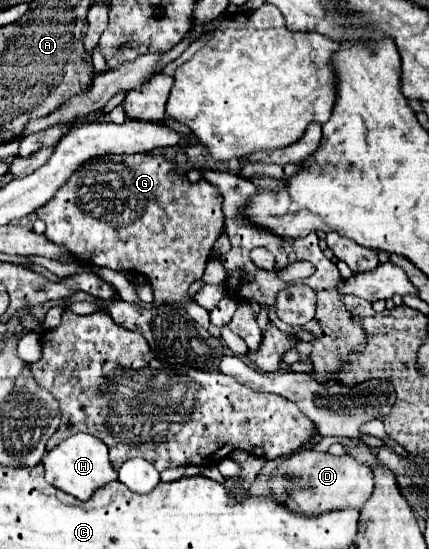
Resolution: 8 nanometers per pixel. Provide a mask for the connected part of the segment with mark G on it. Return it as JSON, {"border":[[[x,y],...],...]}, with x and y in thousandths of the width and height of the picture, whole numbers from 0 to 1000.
{"border":[[[308,281],[308,284],[242,284],[242,288],[219,288],[205,291],[200,299],[191,299],[168,321],[163,328],[126,353],[126,361],[117,368],[107,368],[98,379],[89,379],[89,397],[107,404],[107,430],[112,437],[121,437],[126,444],[140,444],[145,452],[154,452],[172,470],[182,470],[186,477],[200,481],[224,481],[224,485],[247,485],[261,492],[294,492],[294,495],[317,495],[331,499],[340,506],[350,506],[354,528],[359,528],[359,554],[378,557],[378,554],[443,554],[452,550],[452,543],[438,536],[438,521],[471,506],[476,488],[485,481],[485,470],[494,466],[494,448],[508,437],[508,430],[522,423],[522,393],[517,393],[517,357],[513,350],[485,335],[476,324],[466,324],[457,335],[448,335],[429,317],[406,317],[401,313],[406,299],[392,295],[382,284],[345,284],[345,281]]]}

